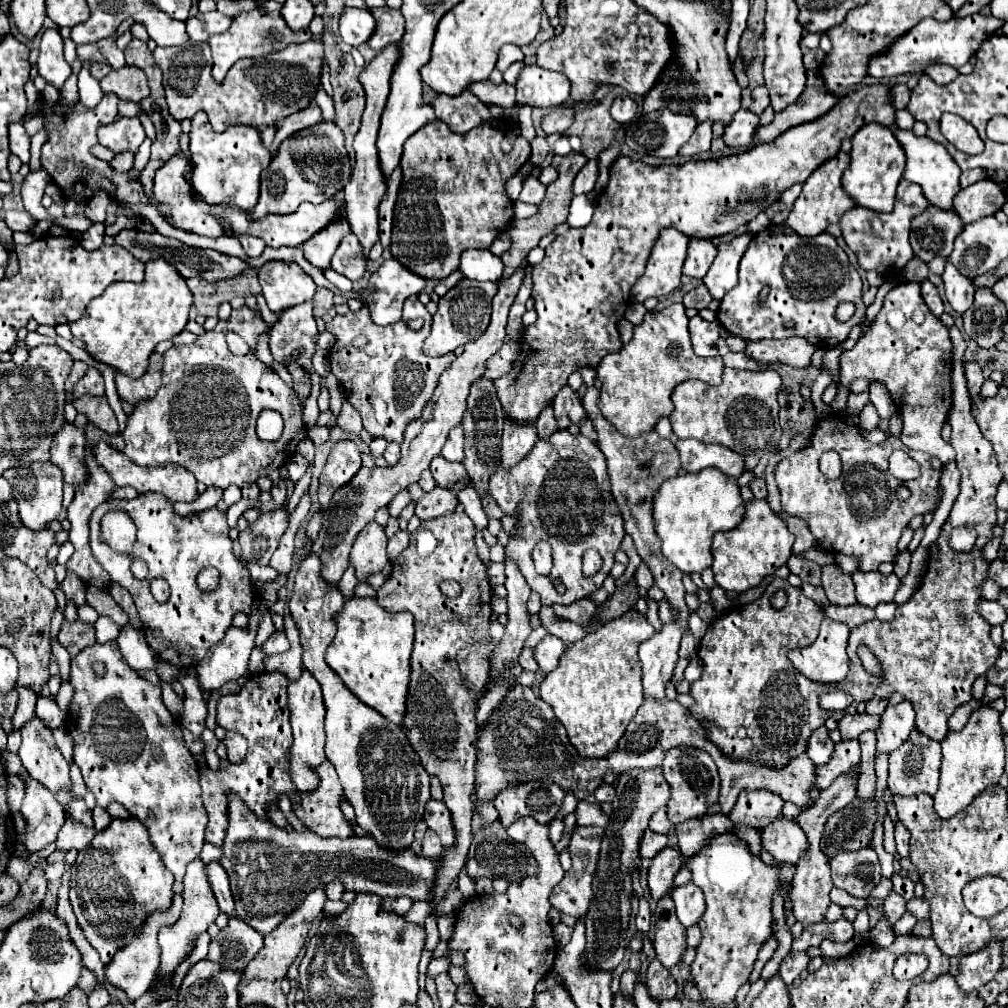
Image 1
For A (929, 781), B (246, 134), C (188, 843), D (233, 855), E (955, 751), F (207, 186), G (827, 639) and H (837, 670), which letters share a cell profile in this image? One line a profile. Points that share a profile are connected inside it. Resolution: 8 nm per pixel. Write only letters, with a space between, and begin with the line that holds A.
A
B F
C
D
E
G H

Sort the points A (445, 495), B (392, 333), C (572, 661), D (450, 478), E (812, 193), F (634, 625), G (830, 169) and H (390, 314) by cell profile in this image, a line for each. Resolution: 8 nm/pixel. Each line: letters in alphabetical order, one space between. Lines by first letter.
A
B
C F
D
E G
H

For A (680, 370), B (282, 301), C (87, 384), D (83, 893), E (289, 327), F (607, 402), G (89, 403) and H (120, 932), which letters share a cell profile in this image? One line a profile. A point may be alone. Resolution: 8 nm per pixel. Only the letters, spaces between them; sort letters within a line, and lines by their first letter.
A F
B
C
D H
E
G

